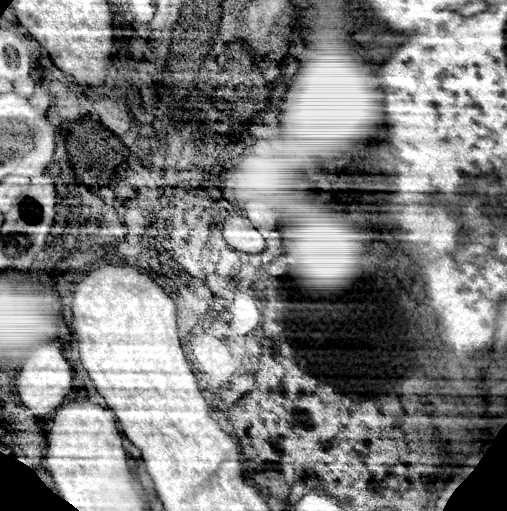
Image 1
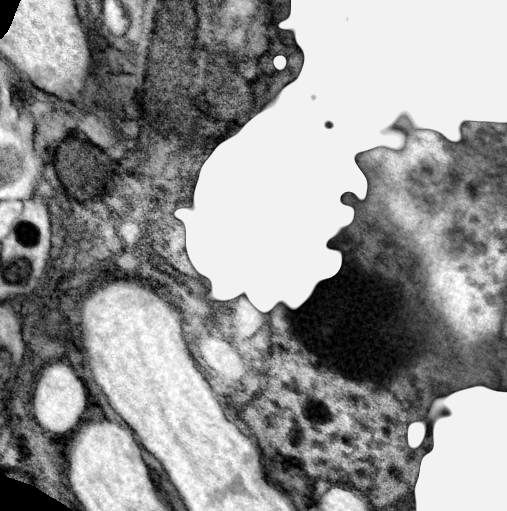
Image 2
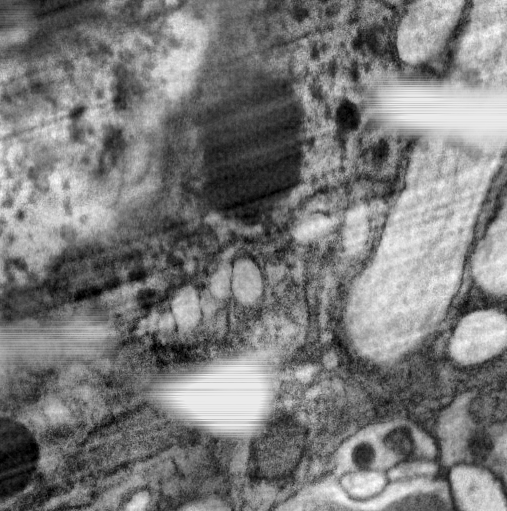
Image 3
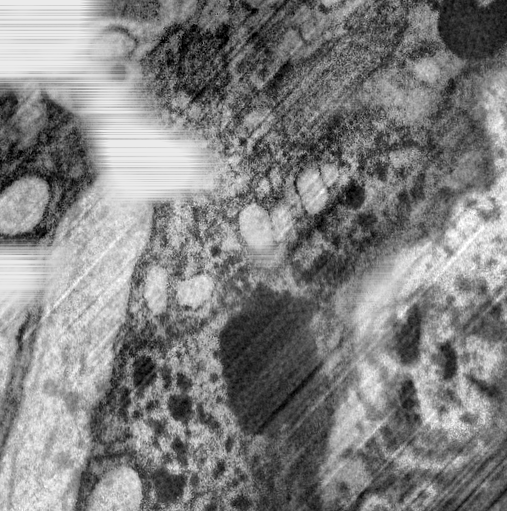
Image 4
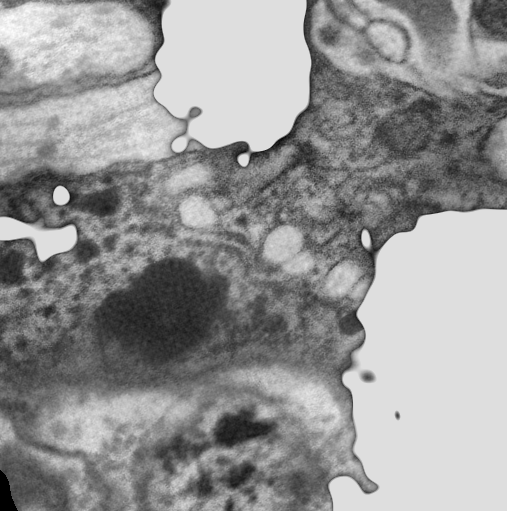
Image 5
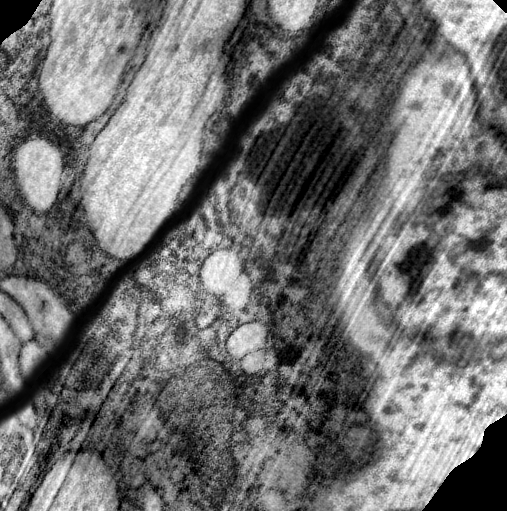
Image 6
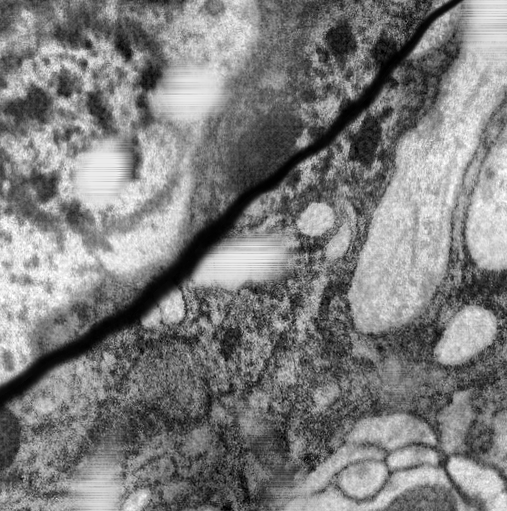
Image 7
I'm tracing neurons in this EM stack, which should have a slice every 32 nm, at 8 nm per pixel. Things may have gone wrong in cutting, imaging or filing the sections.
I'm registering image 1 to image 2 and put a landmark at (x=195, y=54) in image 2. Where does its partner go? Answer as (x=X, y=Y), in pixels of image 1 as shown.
(x=216, y=49)

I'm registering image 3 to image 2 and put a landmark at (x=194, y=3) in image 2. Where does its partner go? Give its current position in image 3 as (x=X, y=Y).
(x=78, y=447)

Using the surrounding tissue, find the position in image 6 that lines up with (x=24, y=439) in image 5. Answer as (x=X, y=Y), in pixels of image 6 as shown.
(x=467, y=57)

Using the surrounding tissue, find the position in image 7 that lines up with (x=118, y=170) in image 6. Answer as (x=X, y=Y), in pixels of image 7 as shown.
(x=413, y=271)

